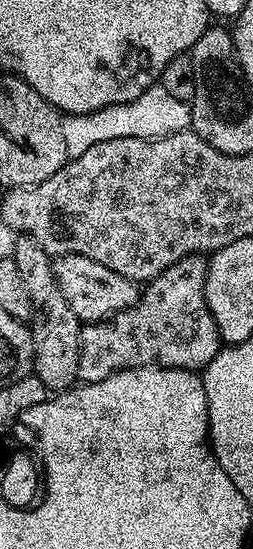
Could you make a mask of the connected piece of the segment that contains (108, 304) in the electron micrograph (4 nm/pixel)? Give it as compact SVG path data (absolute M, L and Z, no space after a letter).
M68 253L65 256L56 256L51 263L51 275L55 287L67 299L68 306L84 324L108 320L119 310L129 309L136 304L139 296L138 286L134 282L83 255Z

